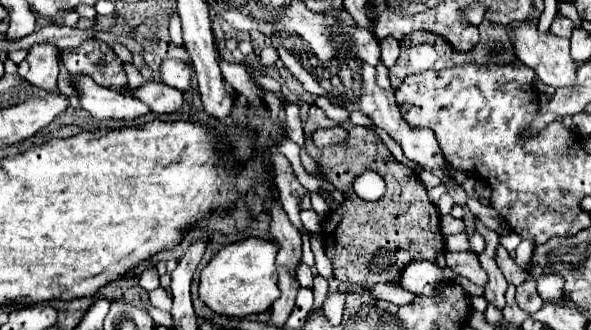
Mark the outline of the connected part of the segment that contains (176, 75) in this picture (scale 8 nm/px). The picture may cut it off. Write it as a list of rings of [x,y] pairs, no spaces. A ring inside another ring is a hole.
[[[162,60],[162,64],[160,64],[160,78],[162,78],[164,84],[184,92],[184,90],[190,88],[192,70],[182,60]]]

